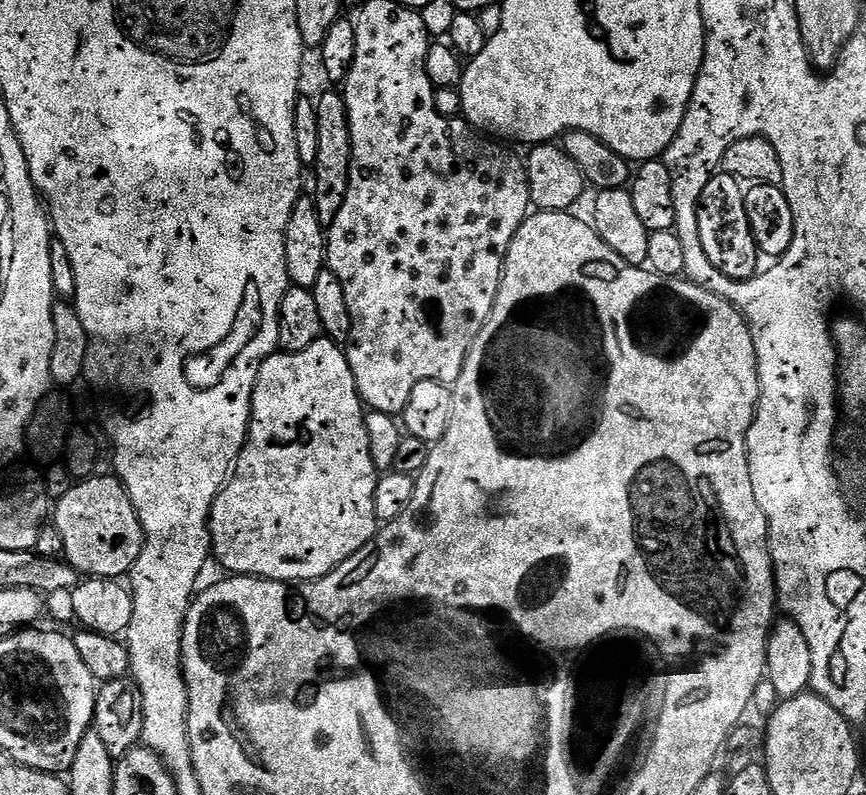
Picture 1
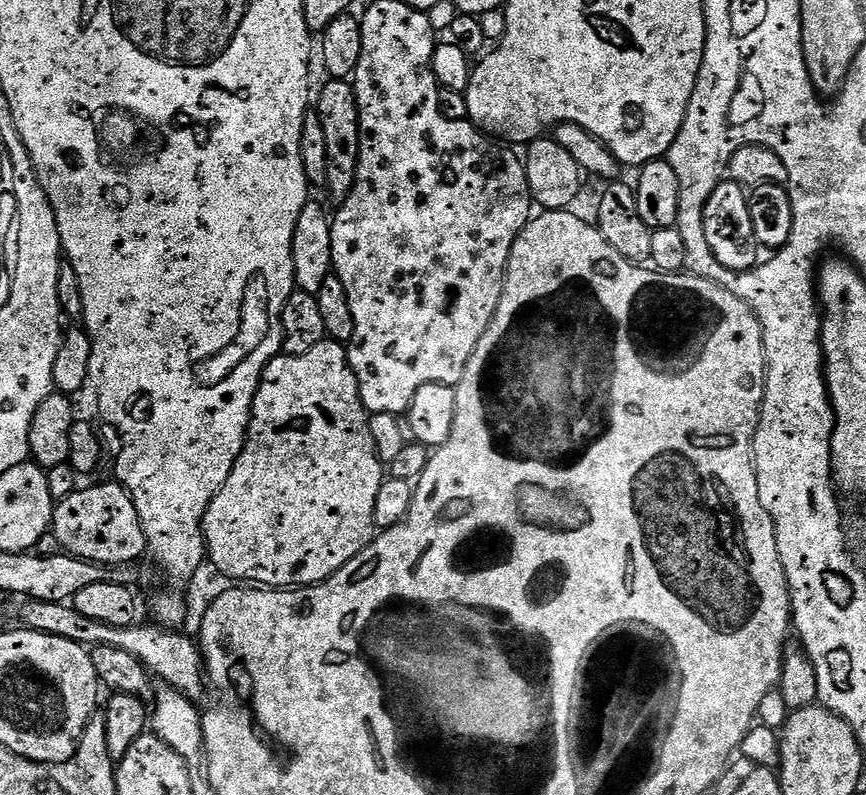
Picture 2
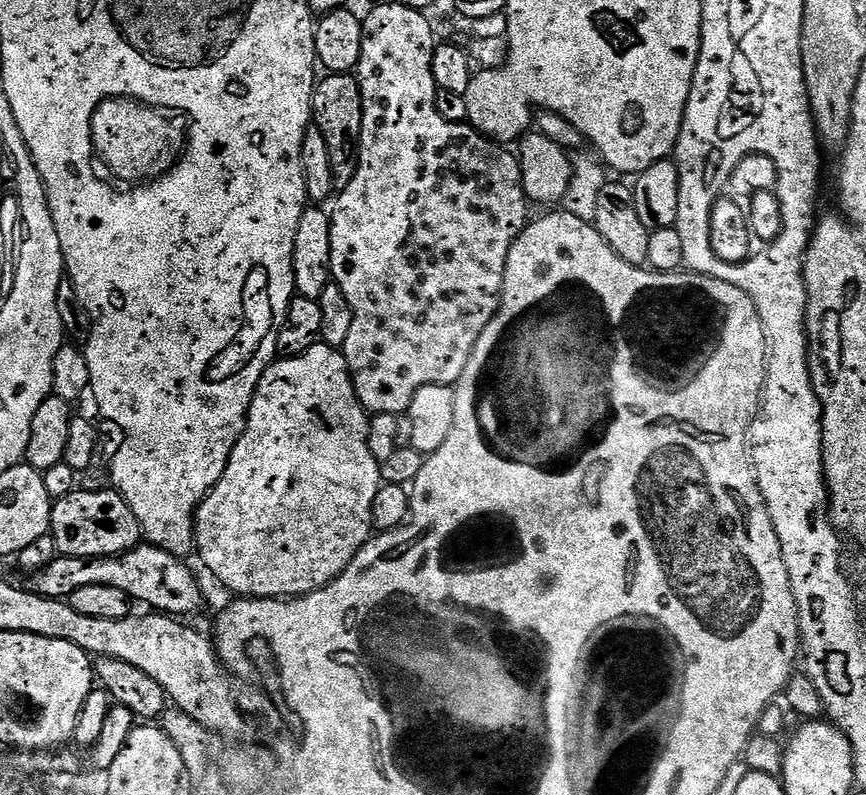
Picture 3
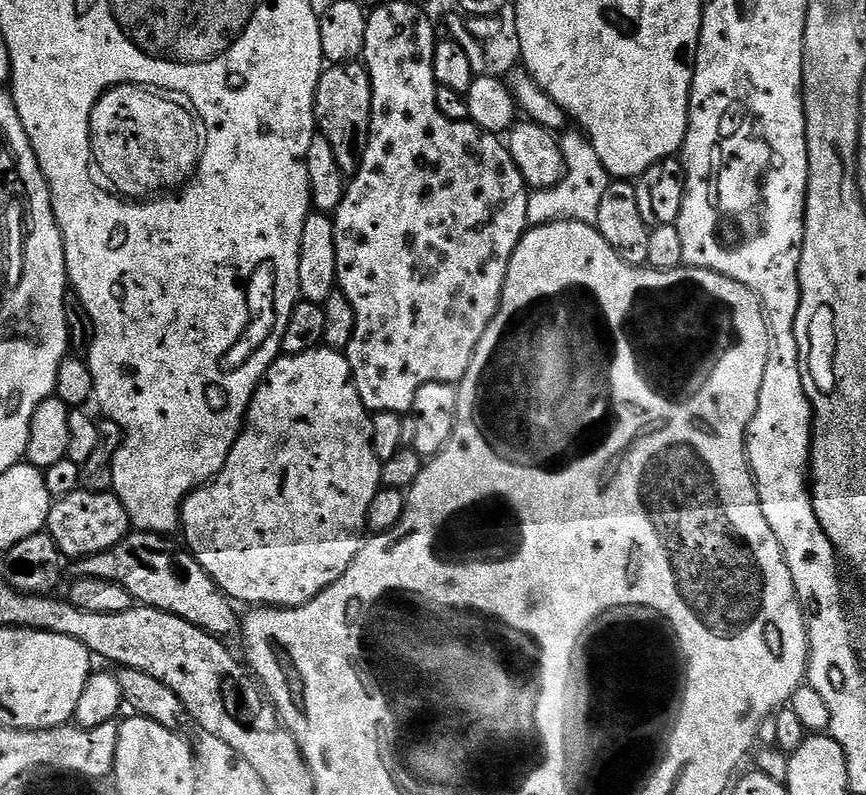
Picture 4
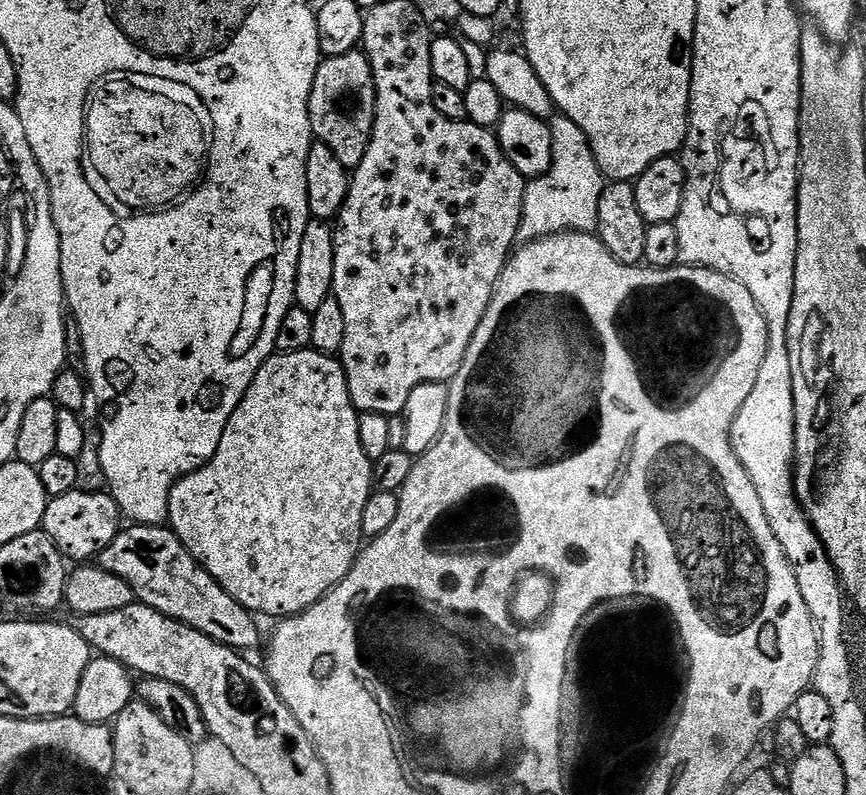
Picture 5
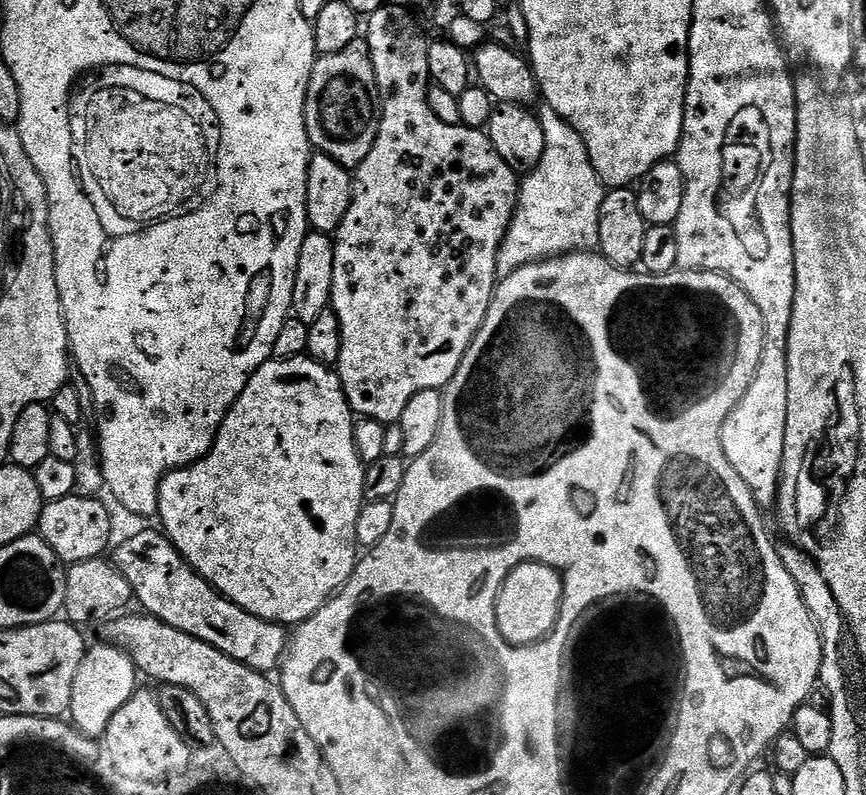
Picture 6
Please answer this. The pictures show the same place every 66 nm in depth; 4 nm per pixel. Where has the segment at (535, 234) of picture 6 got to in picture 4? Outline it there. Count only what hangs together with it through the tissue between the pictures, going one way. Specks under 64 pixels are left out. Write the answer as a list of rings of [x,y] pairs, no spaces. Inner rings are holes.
[[[568,130],[559,137],[560,153],[564,159],[564,177],[554,186],[537,188],[528,197],[528,223],[535,226],[549,224],[555,220],[577,220],[583,224],[595,225],[598,205],[606,194],[610,177],[602,166],[602,158],[594,150],[583,131]]]

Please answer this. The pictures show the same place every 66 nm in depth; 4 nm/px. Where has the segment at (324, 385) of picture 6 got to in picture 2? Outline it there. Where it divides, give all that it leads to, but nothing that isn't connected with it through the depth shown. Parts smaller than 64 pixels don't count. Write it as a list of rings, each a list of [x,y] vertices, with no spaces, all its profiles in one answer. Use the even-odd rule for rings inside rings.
[[[326,338],[321,344],[314,346],[314,350],[306,350],[306,354],[301,356],[275,356],[260,375],[260,385],[252,403],[252,421],[248,424],[244,448],[238,454],[234,468],[230,470],[230,478],[226,478],[222,490],[218,490],[204,515],[204,546],[210,564],[212,560],[213,566],[222,575],[229,576],[232,579],[229,581],[232,582],[247,582],[252,586],[277,590],[302,588],[330,579],[338,569],[346,566],[346,562],[350,562],[366,545],[372,543],[378,532],[374,522],[374,498],[378,498],[378,490],[386,478],[386,468],[380,463],[376,453],[374,438],[368,425],[369,415],[364,409],[360,397],[360,383],[356,381],[356,375],[348,361],[348,349],[343,343]]]

